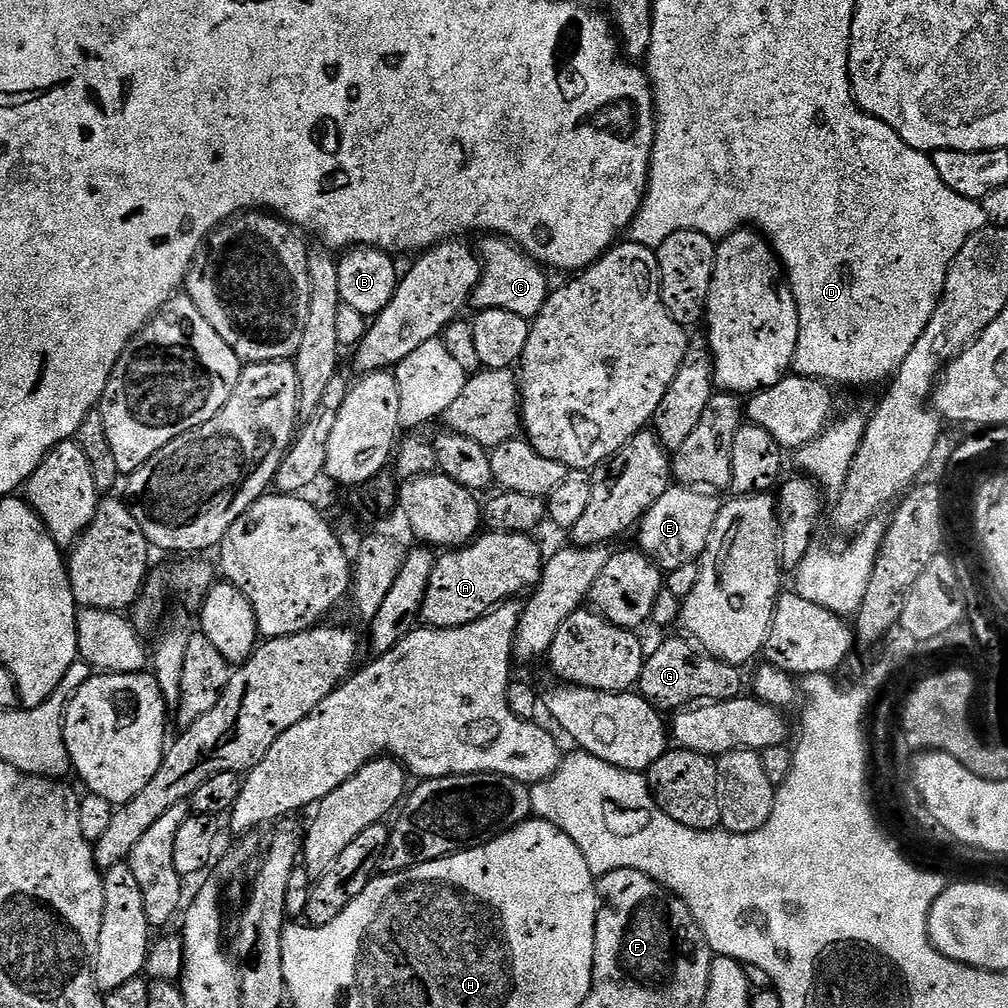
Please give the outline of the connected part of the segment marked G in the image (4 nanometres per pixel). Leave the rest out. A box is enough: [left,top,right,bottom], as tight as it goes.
[639,639,745,714]

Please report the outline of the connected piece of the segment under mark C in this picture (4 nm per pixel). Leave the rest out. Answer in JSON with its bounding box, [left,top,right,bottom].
[471,238,550,321]

